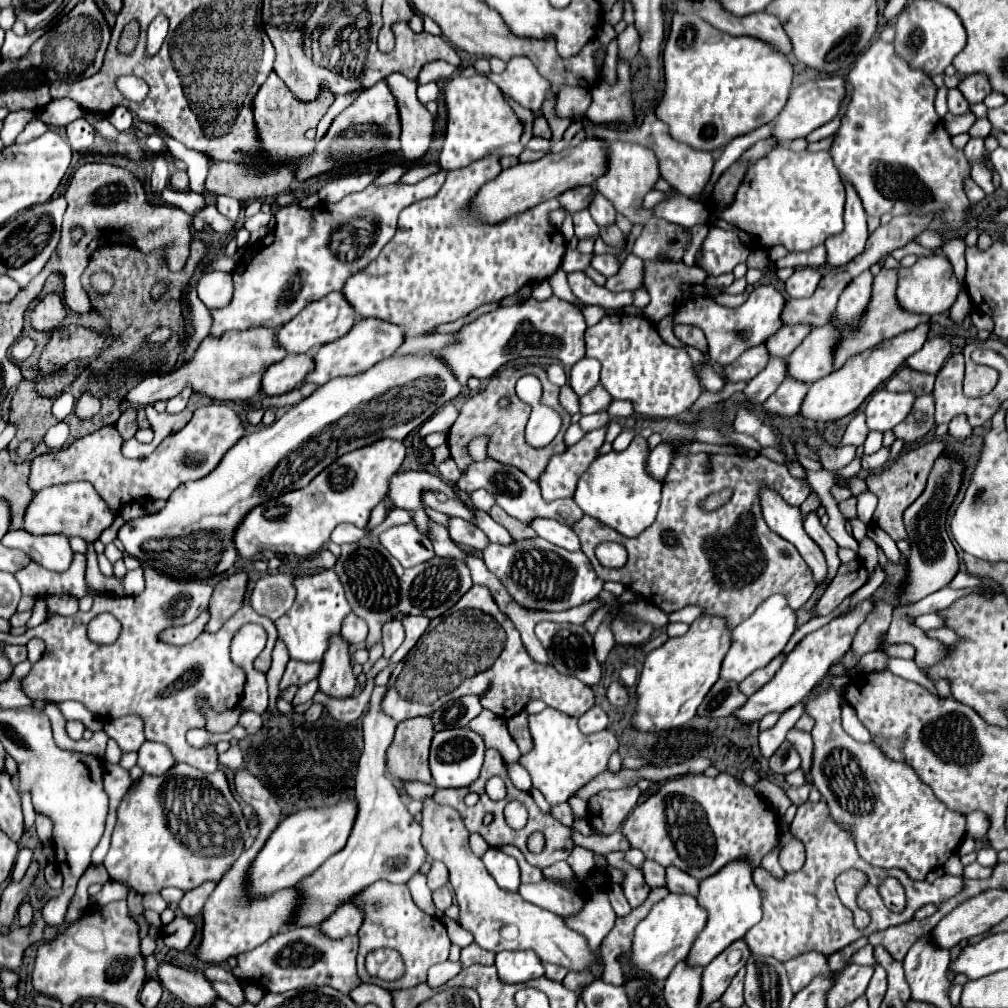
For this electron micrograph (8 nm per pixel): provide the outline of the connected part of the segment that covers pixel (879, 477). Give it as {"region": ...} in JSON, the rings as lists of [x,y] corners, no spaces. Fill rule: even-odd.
{"region":[[[930,442],[920,448],[914,448],[900,456],[892,466],[880,474],[870,474],[868,476],[868,490],[878,496],[878,508],[874,512],[872,524],[882,526],[894,541],[908,539],[908,534],[904,532],[904,510],[924,492],[930,470],[934,466],[934,460],[940,456],[944,444],[942,442]],[[900,526],[900,528],[896,528]]]}

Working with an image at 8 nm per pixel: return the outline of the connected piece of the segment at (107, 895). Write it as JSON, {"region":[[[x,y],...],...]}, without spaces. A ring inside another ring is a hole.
{"region":[[[108,880],[108,882],[104,884],[104,888],[102,888],[96,896],[90,898],[90,902],[92,902],[94,906],[98,906],[98,904],[100,904],[100,906],[106,906],[108,902],[114,902],[114,900],[122,900],[122,898],[126,898],[126,894],[128,894],[128,888],[126,888],[124,884]]]}

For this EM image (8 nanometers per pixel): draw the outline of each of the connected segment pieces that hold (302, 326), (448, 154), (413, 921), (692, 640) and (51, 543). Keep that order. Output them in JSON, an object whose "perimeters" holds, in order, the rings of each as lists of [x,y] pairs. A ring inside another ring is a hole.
{"perimeters":[[[[332,292],[312,304],[308,304],[296,318],[292,318],[292,322],[286,322],[280,330],[278,330],[278,342],[290,352],[290,354],[302,354],[302,352],[310,352],[314,346],[322,346],[326,342],[338,340],[340,336],[344,336],[356,322],[358,314],[352,308],[352,304],[344,298],[342,292]]],[[[484,76],[474,78],[442,78],[436,82],[440,96],[446,104],[446,134],[440,152],[440,164],[444,170],[454,170],[468,166],[472,162],[490,155],[497,148],[518,142],[524,124],[512,112],[512,108],[502,100],[500,88]]],[[[374,882],[362,892],[358,892],[348,904],[354,904],[362,914],[364,922],[358,930],[360,938],[360,950],[358,950],[358,976],[366,984],[378,984],[386,990],[404,990],[404,988],[414,988],[422,982],[426,982],[426,972],[430,966],[446,962],[448,960],[448,950],[450,950],[450,940],[446,936],[446,930],[442,922],[434,916],[424,914],[412,900],[410,890],[406,884],[390,884],[390,882]],[[374,948],[394,948],[402,954],[406,972],[402,976],[400,984],[394,982],[384,982],[380,978],[374,978],[366,972],[364,968],[364,958],[370,950]]],[[[702,616],[690,624],[690,630],[684,636],[670,638],[664,646],[652,650],[638,680],[638,708],[632,724],[638,730],[654,732],[670,730],[688,722],[720,678],[720,666],[730,644],[732,630],[728,620],[720,616]]],[[[20,528],[20,530],[10,530],[2,538],[2,544],[26,552],[32,558],[32,562],[54,572],[64,572],[72,562],[72,548],[68,544],[68,538],[64,538],[62,534],[36,536]]]]}

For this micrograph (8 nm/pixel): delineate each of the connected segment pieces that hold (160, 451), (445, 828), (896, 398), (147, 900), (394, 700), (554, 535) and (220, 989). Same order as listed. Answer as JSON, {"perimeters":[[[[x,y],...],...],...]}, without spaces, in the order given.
{"perimeters":[[[[224,404],[202,406],[194,412],[192,420],[180,430],[162,440],[162,444],[146,458],[130,460],[120,452],[122,438],[114,428],[96,430],[84,438],[78,438],[70,448],[60,452],[46,452],[32,460],[30,488],[42,490],[46,486],[64,484],[72,480],[92,482],[96,492],[112,506],[112,510],[120,510],[124,504],[132,502],[132,498],[162,498],[168,500],[170,494],[184,482],[200,480],[208,476],[224,458],[224,454],[246,434],[242,420]]],[[[432,796],[420,798],[422,802],[422,846],[430,860],[440,860],[450,872],[450,884],[454,888],[456,902],[460,906],[460,926],[472,932],[474,942],[490,952],[502,950],[534,950],[540,960],[560,964],[568,970],[590,968],[596,956],[588,950],[586,940],[570,930],[560,916],[526,902],[518,892],[500,888],[488,874],[486,866],[468,846],[468,830],[456,810],[440,806]]],[[[878,390],[872,394],[866,406],[866,424],[870,430],[886,432],[892,430],[898,422],[902,422],[912,410],[914,394],[896,394],[888,390]]],[[[146,894],[142,900],[142,906],[144,906],[144,910],[154,910],[158,914],[168,908],[168,904],[162,900],[160,894]]],[[[398,664],[392,670],[386,696],[382,698],[382,704],[380,704],[382,712],[388,714],[390,718],[394,718],[396,722],[416,718],[416,716],[432,716],[432,712],[436,712],[442,706],[440,702],[432,702],[432,706],[412,706],[412,702],[408,702],[408,698],[400,698],[400,690],[396,690],[396,678],[400,678]]],[[[536,518],[536,522],[532,522],[532,528],[536,530],[536,534],[564,550],[570,552],[578,552],[580,550],[580,540],[576,536],[576,532],[570,526],[564,526],[556,520],[546,520],[546,518]]],[[[214,964],[214,966],[204,968],[204,976],[212,982],[212,988],[216,990],[216,994],[220,998],[228,1000],[232,1006],[238,1006],[244,1002],[242,984],[238,978],[234,978],[234,974],[230,970]]]]}

